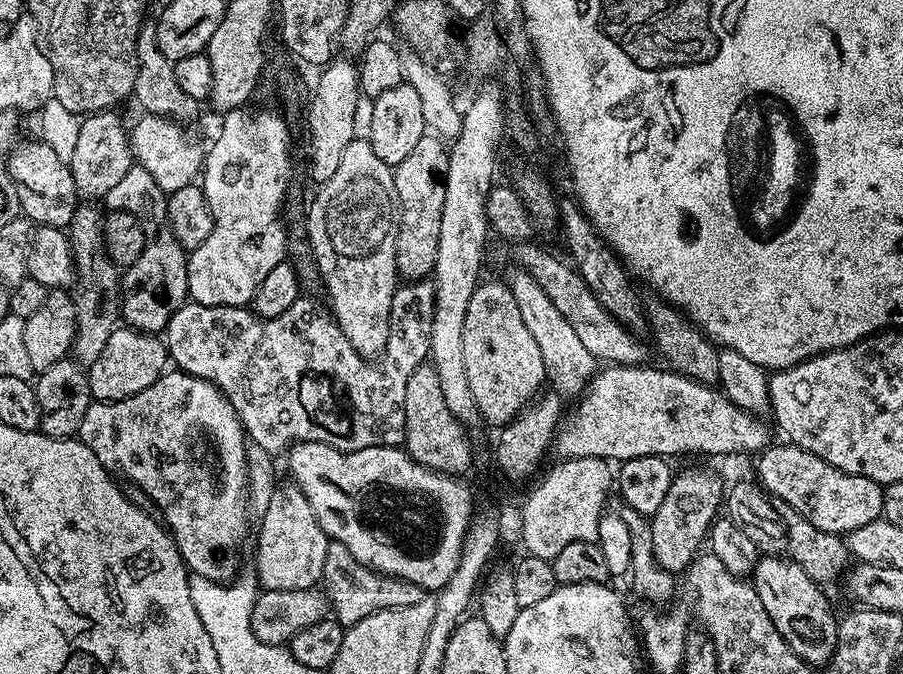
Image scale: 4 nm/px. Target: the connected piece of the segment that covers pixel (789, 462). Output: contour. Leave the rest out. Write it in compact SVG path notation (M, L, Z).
M780 442L777 448L765 448L757 460L760 461L756 464L755 475L764 491L798 510L798 514L802 514L806 522L814 522L818 530L847 534L884 515L885 485L858 474L846 474L830 466L830 462L818 458L818 454L810 454L793 444Z

